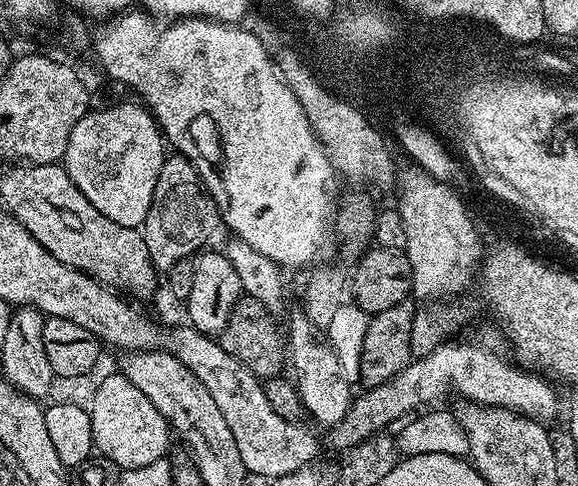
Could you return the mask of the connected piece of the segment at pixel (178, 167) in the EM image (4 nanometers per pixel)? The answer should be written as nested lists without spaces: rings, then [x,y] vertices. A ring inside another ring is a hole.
[[[178,153],[168,154],[164,158],[161,173],[157,177],[157,189],[153,189],[153,201],[141,228],[145,249],[149,249],[149,257],[159,273],[171,271],[177,261],[202,252],[215,229],[221,225],[219,212],[215,210],[215,203],[206,187],[187,183],[188,163],[186,157]],[[206,211],[209,211],[208,215]]]

